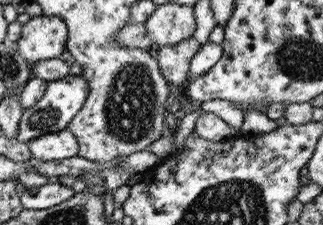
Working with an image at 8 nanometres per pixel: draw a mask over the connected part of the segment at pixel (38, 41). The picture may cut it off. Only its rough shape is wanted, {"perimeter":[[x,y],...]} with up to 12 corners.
{"perimeter":[[30,17],[21,25],[17,52],[30,64],[63,52],[59,17]]}

